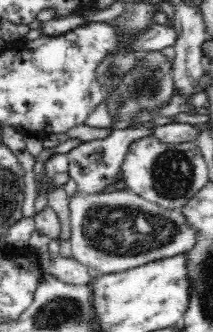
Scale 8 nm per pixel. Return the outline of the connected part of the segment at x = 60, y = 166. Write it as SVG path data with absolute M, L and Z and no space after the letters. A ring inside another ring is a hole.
M73 149L67 153L53 153L44 161L44 175L35 182L38 185L37 193L47 197L47 201L52 190L63 188L70 181L69 153L72 151Z

